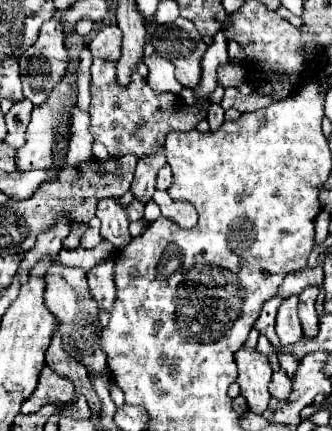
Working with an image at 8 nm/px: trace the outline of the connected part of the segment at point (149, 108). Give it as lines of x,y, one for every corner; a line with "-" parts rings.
93,58
91,64
91,132
109,150
111,158
125,156
129,152
141,158
149,148
153,148
153,144
163,144
169,132
193,130
201,120
201,112
197,112
197,108
185,106
179,96
153,90
139,72
133,72
131,82
121,86
117,82
115,68
115,60

